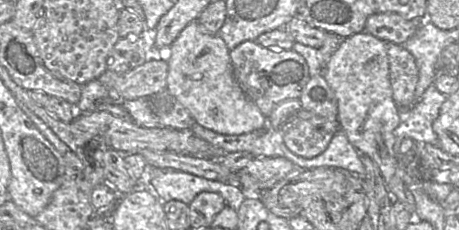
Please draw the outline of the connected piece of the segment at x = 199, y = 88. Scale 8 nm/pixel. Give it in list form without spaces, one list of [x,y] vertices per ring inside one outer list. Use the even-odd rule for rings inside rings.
[[[198,20],[191,22],[167,49],[166,90],[198,124],[216,133],[241,135],[264,129],[267,118],[237,83],[229,52],[219,34],[208,34],[201,28]]]

